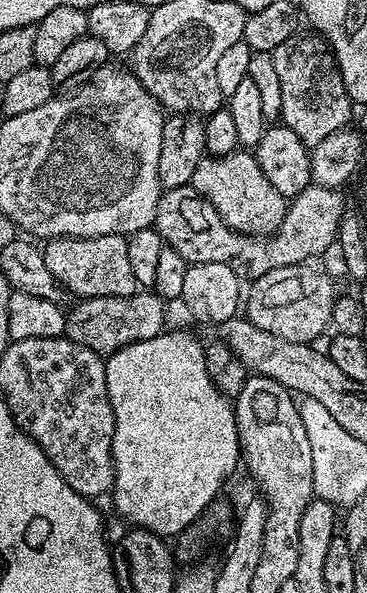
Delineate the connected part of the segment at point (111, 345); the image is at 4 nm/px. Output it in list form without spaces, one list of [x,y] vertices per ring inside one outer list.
[[[139,290],[133,296],[91,296],[78,299],[76,303],[65,317],[65,336],[102,358],[140,340],[155,338],[165,328],[166,301],[152,290]]]

